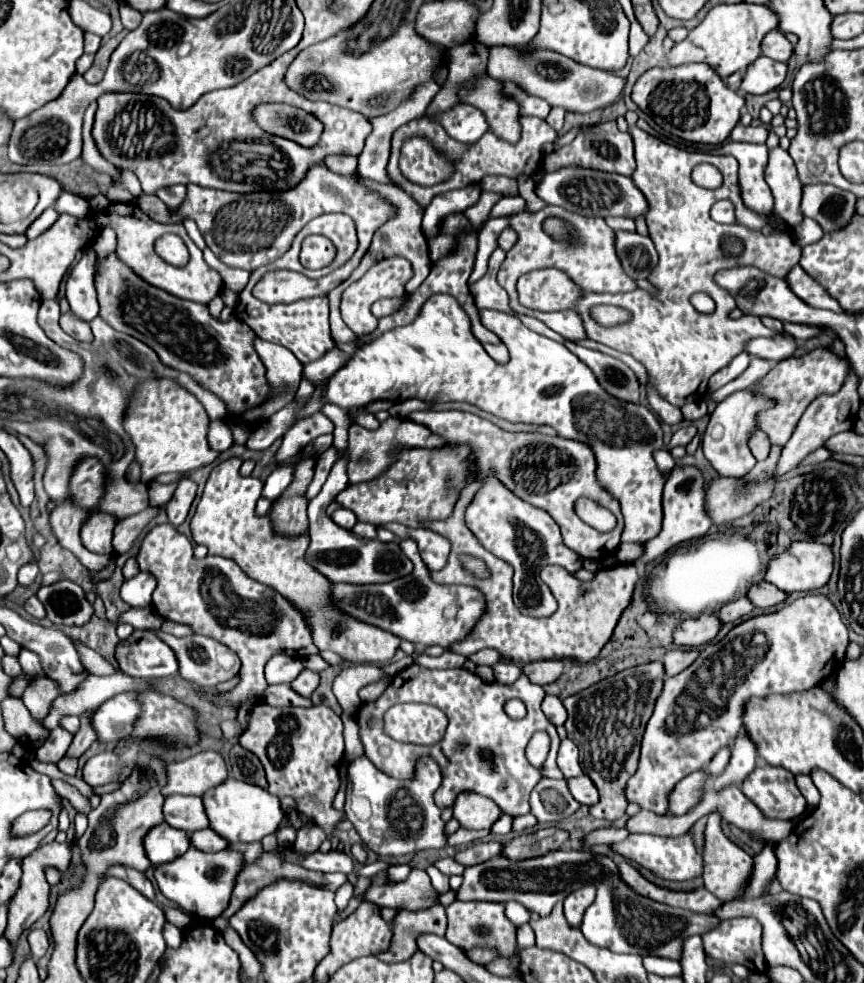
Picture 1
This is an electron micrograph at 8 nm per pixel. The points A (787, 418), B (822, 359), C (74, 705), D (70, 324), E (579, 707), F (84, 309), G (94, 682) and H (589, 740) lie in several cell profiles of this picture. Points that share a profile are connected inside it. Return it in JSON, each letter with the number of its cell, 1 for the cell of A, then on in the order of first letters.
{"A":1,"B":1,"C":2,"D":3,"E":4,"F":5,"G":2,"H":4}

